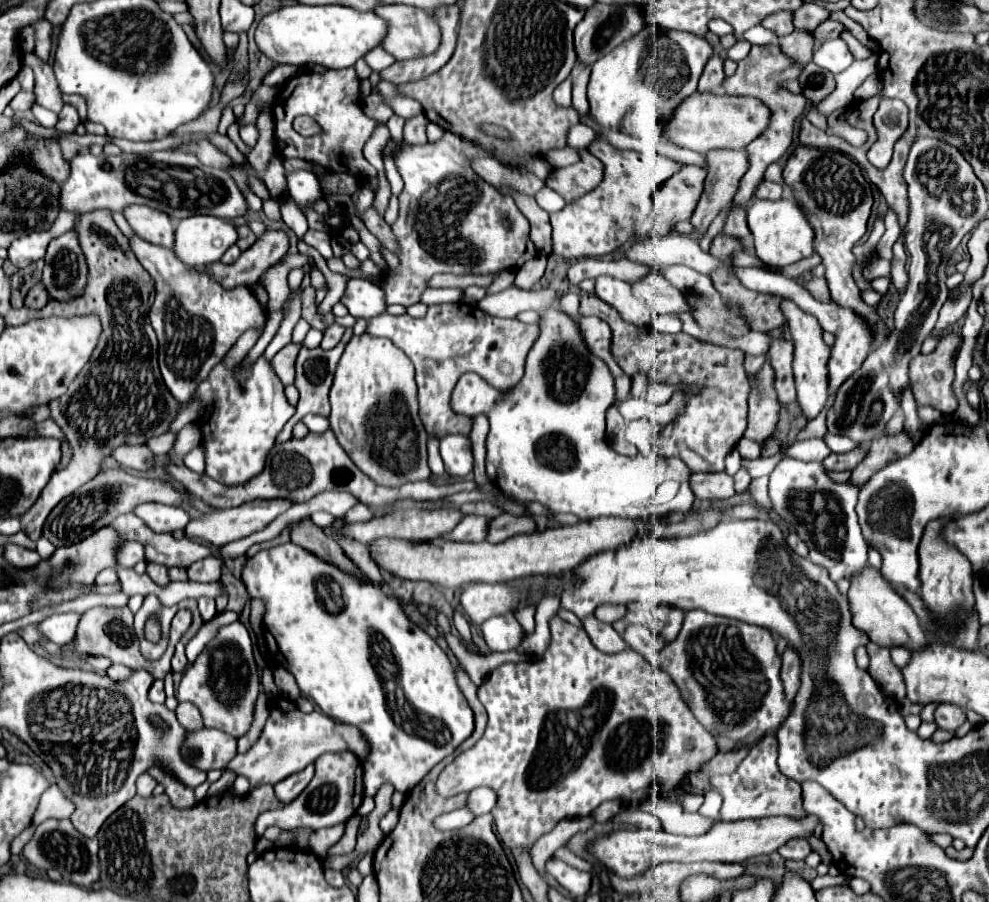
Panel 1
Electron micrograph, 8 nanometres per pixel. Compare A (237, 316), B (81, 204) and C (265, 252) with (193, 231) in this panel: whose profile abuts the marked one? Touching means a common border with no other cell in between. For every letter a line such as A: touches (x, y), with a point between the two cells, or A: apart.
A: touches (182, 261)
B: touches (203, 214)
C: touches (211, 263)

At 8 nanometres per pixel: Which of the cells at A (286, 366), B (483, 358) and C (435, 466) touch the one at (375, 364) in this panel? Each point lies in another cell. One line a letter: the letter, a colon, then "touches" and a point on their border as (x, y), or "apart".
A: apart
B: touches (413, 375)
C: touches (427, 457)

